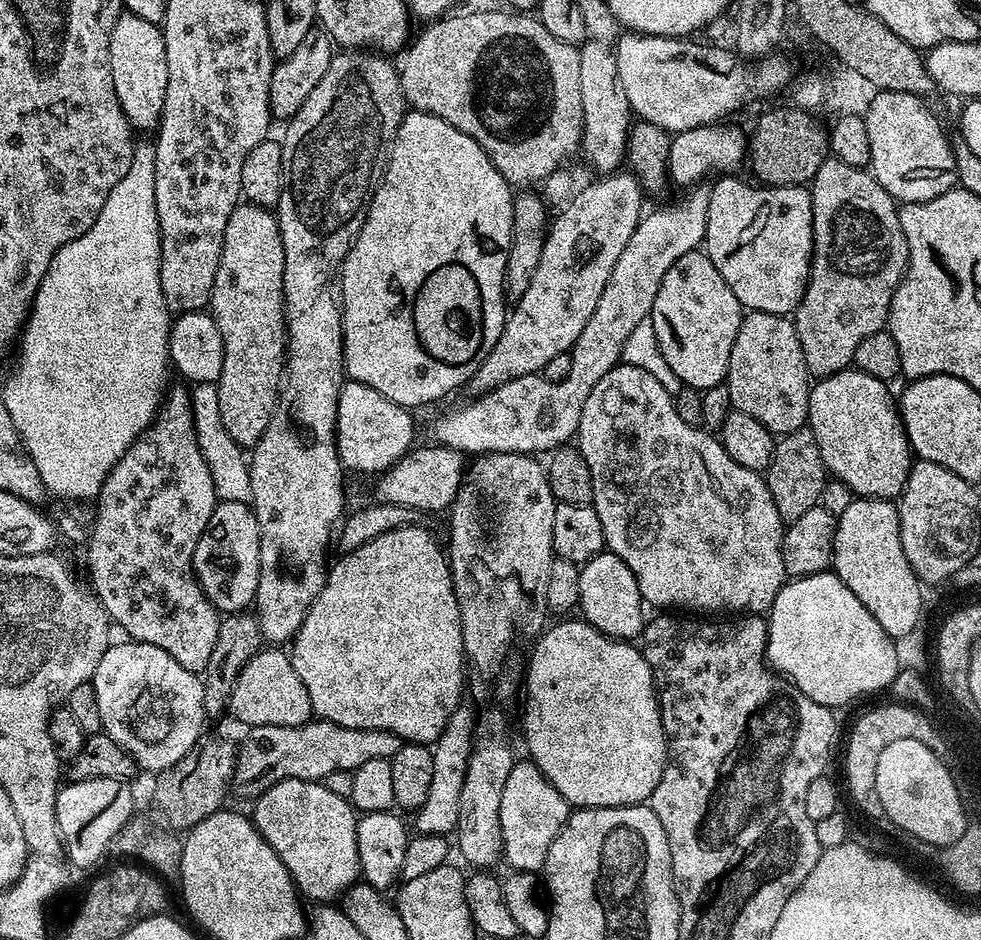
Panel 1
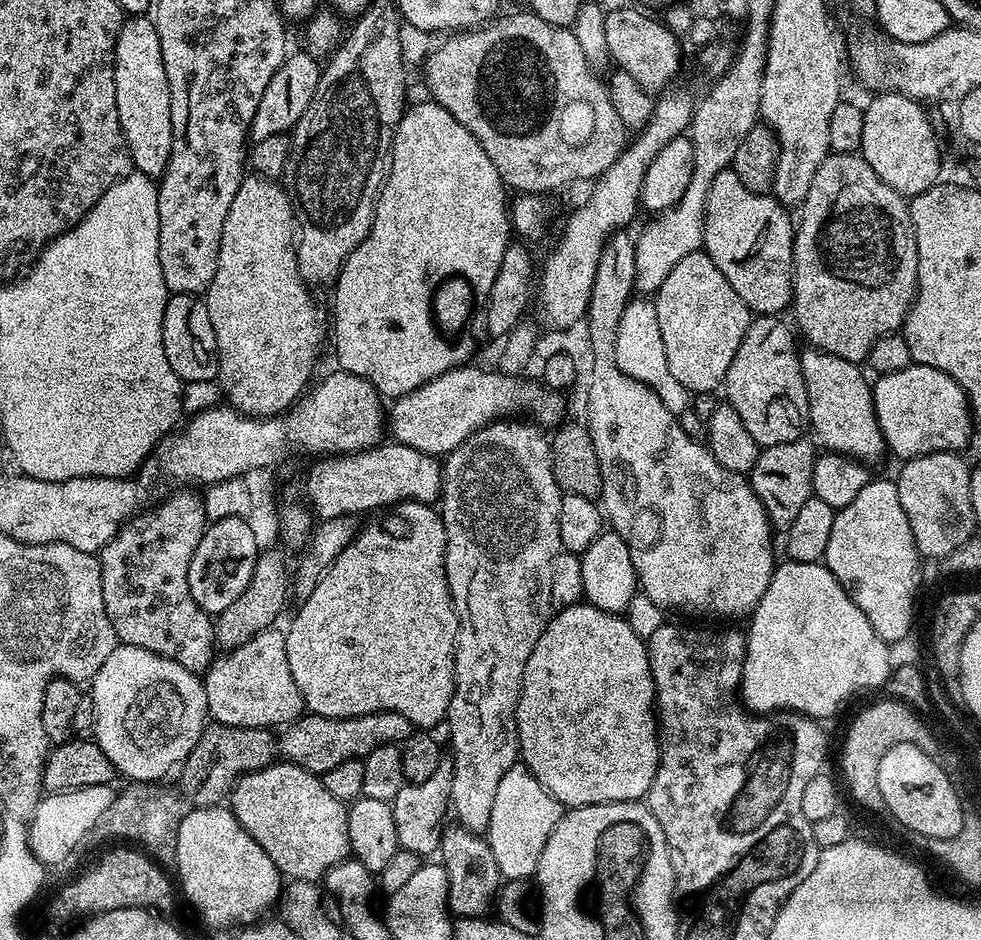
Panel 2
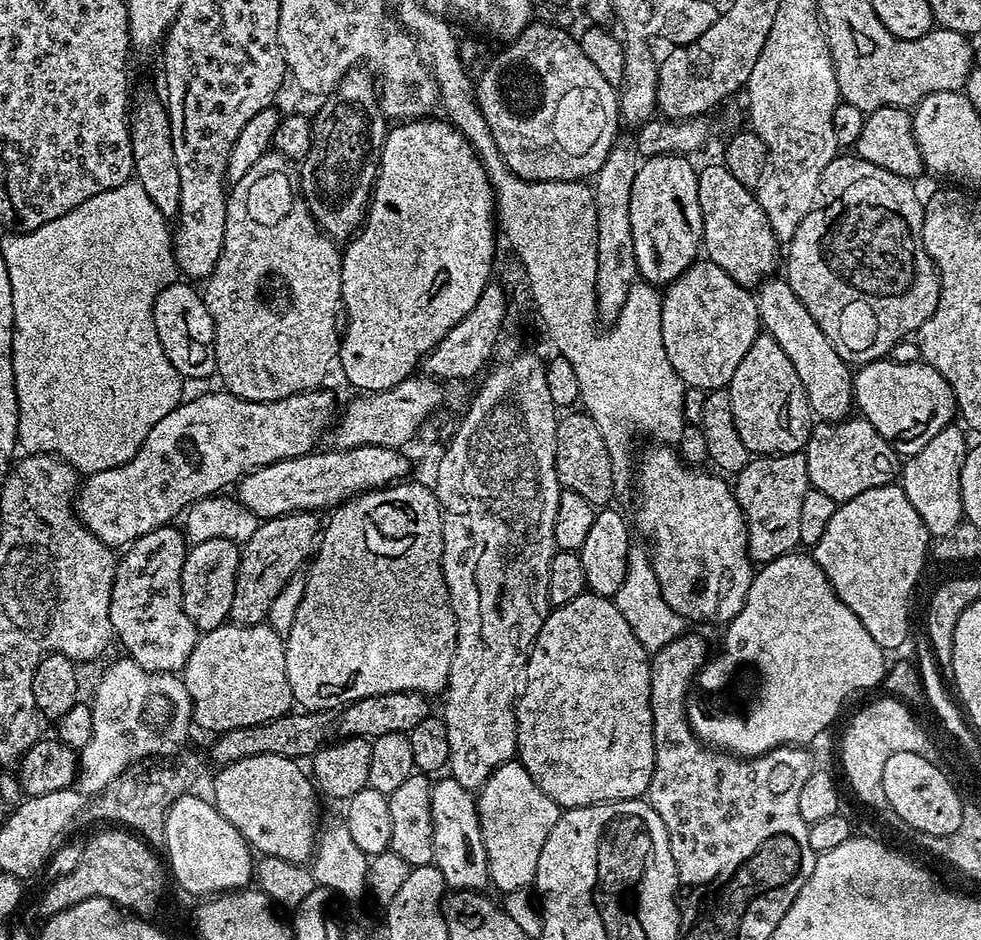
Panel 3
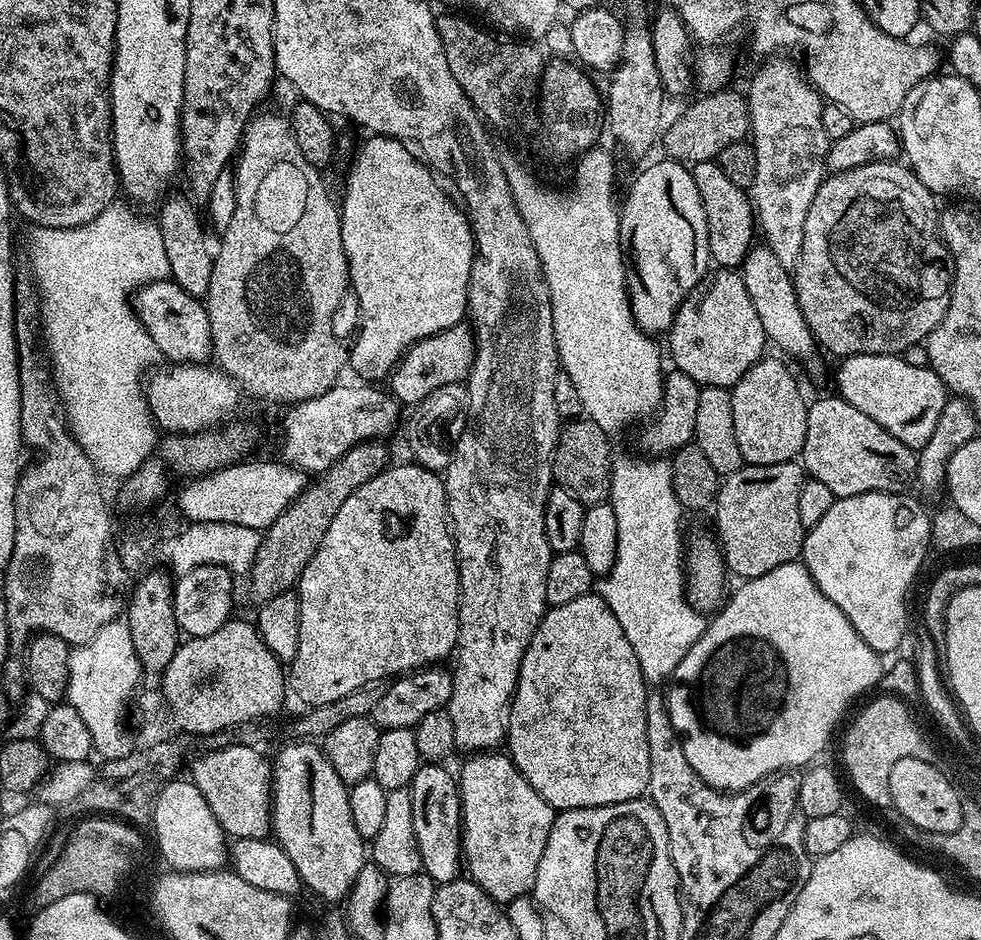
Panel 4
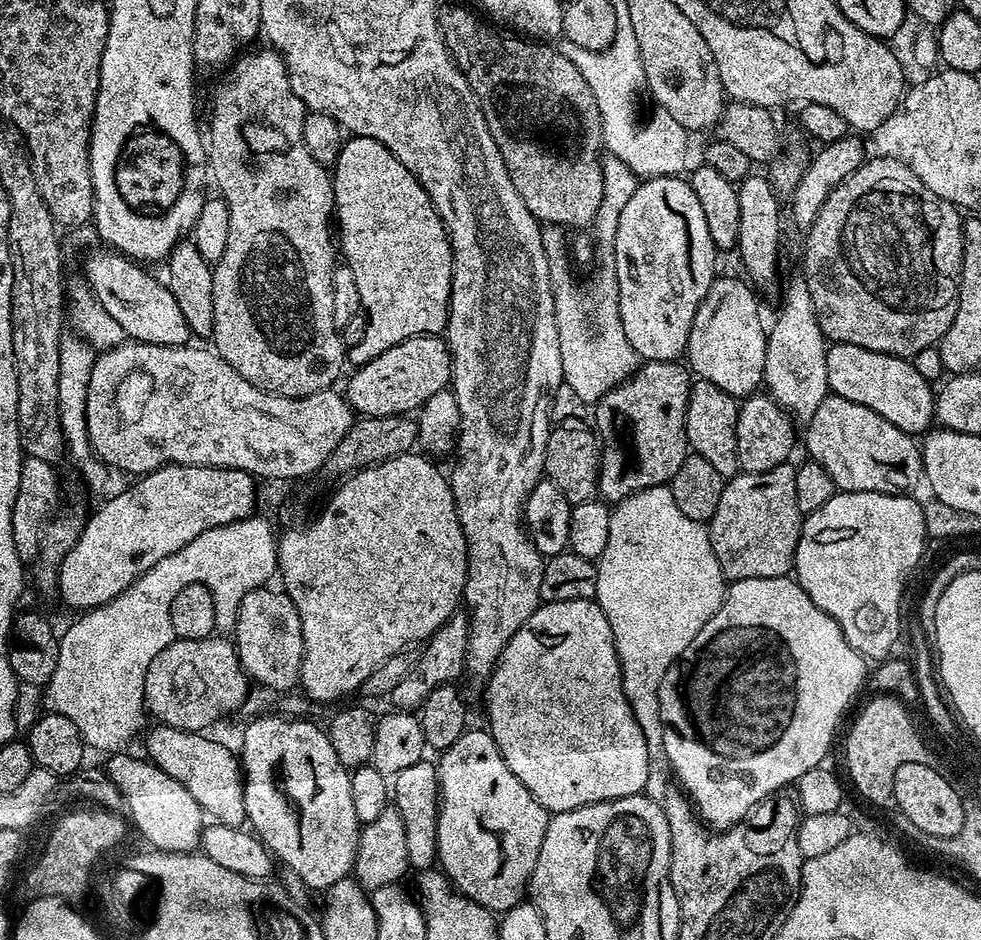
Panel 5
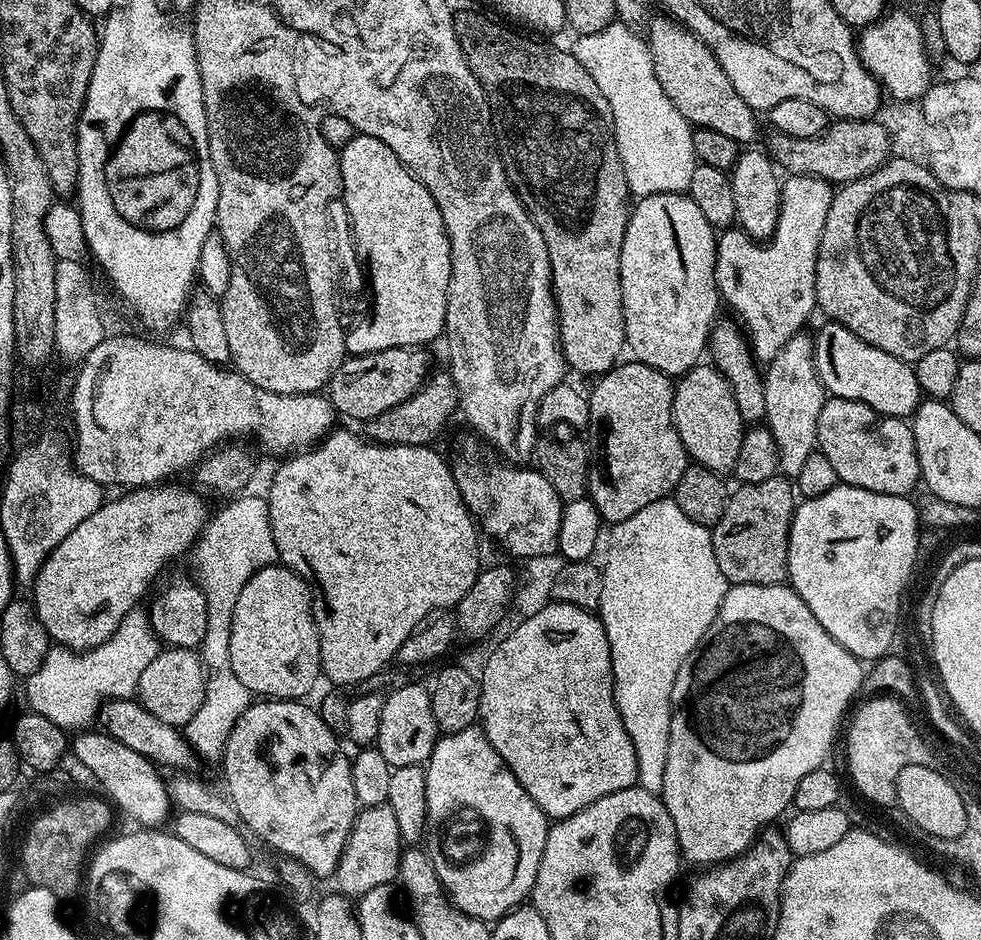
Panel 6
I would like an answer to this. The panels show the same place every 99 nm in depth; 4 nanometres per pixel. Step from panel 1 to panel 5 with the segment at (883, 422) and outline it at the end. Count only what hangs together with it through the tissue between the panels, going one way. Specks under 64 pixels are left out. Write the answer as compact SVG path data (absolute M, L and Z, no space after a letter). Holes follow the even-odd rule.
M753 174L736 188L738 198L738 253L743 275L753 289L772 296L776 292L776 279L780 276L780 201L767 175Z

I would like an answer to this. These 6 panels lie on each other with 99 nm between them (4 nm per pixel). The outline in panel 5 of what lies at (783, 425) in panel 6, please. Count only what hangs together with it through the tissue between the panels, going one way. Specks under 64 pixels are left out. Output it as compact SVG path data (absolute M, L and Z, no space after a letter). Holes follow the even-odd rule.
M799 289L800 292L788 293L782 312L777 318L773 328L768 332L766 350L766 362L764 363L764 384L772 399L776 400L785 411L795 419L807 422L814 411L821 405L821 402L830 394L829 375L826 371L826 354L828 353L828 339L822 334L818 324L817 314L814 309L814 302L811 301L808 289ZM798 304L805 308L804 312L797 312ZM769 388L769 389L768 389Z

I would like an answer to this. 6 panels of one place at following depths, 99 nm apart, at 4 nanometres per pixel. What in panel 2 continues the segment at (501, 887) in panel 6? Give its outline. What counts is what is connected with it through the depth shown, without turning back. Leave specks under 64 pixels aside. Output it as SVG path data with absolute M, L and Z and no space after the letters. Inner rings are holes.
M522 762L506 770L502 783L494 793L494 807L490 809L490 822L486 839L498 862L498 870L504 880L528 880L535 877L538 858L546 847L546 838L558 826L562 805L534 778L531 770Z

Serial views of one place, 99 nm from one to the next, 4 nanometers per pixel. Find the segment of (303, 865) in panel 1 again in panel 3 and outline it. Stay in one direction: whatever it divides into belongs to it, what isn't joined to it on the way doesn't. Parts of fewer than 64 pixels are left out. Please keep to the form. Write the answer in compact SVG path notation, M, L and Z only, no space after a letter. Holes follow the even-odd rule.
M258 754L230 762L219 769L220 773L212 784L210 799L222 818L226 818L226 822L230 822L230 826L234 826L234 830L238 830L238 834L242 834L242 838L246 838L249 846L260 856L284 858L286 862L307 865L316 850L316 823L320 820L320 812L316 809L317 789L306 775L305 769L303 772L298 765L296 760L278 754Z

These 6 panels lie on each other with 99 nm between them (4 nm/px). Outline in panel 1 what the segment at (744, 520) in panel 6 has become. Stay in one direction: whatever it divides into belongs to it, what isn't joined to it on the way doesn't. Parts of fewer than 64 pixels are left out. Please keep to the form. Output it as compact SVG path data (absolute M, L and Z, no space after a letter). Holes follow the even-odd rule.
M805 426L793 432L787 432L786 435L777 439L766 479L770 498L774 498L774 506L778 506L778 514L785 522L802 518L806 510L819 505L826 479L826 469L822 462L822 454L818 450L818 442L809 428Z

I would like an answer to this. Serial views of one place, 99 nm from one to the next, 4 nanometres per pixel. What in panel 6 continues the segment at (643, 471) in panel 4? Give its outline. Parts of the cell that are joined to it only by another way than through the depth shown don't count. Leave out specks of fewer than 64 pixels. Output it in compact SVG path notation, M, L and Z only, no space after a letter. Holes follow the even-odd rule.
M675 499L642 506L638 514L630 514L630 518L621 524L611 525L610 532L608 557L602 563L604 581L598 615L610 642L614 702L618 706L622 726L626 726L626 734L630 734L630 742L634 746L634 758L638 762L636 784L648 792L659 794L662 778L666 778L666 754L670 754L672 691L676 675L694 646L698 646L702 634L706 634L710 622L714 622L730 585L722 570L718 570L711 531L705 525L686 518L686 514L682 514L682 506L678 506Z

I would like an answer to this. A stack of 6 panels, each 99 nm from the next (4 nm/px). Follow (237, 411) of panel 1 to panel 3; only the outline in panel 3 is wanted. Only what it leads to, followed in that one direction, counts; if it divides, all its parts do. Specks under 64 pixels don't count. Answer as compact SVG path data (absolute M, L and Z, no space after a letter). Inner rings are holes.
M275 150L268 151L262 160L254 162L250 170L242 177L242 182L231 185L228 192L228 209L226 210L226 238L222 246L222 254L218 258L218 266L214 266L211 276L208 277L202 288L202 295L206 306L210 310L210 318L214 322L214 354L216 355L215 375L227 391L232 392L243 400L254 402L274 402L282 398L290 398L299 392L310 392L321 387L320 384L328 376L328 367L335 365L340 350L341 333L336 332L336 315L341 315L342 301L340 299L340 261L342 259L341 249L337 241L332 237L324 235L320 231L320 225L310 214L308 204L300 195L297 181L284 169L286 157Z

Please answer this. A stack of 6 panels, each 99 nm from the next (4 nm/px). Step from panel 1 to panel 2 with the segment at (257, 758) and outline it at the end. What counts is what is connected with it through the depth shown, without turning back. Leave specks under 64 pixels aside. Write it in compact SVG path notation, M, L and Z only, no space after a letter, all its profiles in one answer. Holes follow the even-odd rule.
M375 712L354 718L326 718L305 714L281 732L284 733L278 736L279 755L289 764L296 764L308 772L323 774L334 770L334 766L341 762L363 760L370 754L370 750L378 750L378 746L403 745L405 740L413 736L414 729L410 718L402 718L402 714Z

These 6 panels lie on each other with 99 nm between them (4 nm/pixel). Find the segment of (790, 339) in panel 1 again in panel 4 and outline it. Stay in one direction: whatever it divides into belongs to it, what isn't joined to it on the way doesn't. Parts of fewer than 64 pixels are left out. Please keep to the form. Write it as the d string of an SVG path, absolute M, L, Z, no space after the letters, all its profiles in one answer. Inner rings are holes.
M771 354L765 355L758 362L754 362L754 366L750 366L750 370L746 370L746 374L742 374L739 382L730 389L734 406L734 438L738 438L738 450L742 450L745 464L781 464L787 460L796 460L804 451L809 401L804 400L791 370L783 364L783 359L780 360L775 360Z

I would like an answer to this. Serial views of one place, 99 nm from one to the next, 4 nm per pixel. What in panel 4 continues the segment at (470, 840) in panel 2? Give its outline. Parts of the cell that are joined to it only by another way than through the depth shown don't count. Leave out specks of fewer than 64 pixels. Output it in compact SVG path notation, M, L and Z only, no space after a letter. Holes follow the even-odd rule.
M440 762L421 763L414 774L410 791L414 806L414 834L423 875L437 885L449 884L462 872L462 825L460 823L460 793L458 780Z

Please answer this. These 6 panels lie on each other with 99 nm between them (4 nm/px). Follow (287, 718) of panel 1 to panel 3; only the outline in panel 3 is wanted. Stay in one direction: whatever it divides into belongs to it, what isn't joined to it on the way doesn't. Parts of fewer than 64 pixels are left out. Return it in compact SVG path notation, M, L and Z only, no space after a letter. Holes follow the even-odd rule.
M225 622L197 639L194 650L186 662L182 679L190 694L192 719L195 727L205 728L213 734L223 734L235 728L268 724L274 718L287 716L293 711L294 701L290 678L286 678L285 637L275 632L271 624L233 624Z

